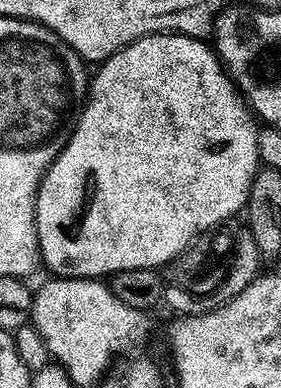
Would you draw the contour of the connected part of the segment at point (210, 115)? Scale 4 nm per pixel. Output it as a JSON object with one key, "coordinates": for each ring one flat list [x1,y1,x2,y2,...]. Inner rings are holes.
{"coordinates":[[151,33,148,37,139,37,134,43,130,43,124,49,119,49,113,57,107,57,105,61,99,62,96,74,91,74,90,80,86,85,86,96,79,106,78,116,75,118,74,124,71,126,70,132,67,134,66,140,61,144,59,153,56,154,51,165,44,172,44,178,40,181,40,189,36,192,36,234,38,235,38,243,40,244,40,255,43,264,48,264,51,271,58,277,90,277,93,279,108,279,113,275,130,271,136,268,150,268,159,270,161,267,167,266,176,260,178,254,188,245,193,244,196,238,207,234,209,231,215,230,216,225,223,223,227,217,232,217,236,212,243,210,248,203,248,192,252,186,253,179,256,178,258,170,261,168,260,156,258,155,258,121,251,109,248,108,243,97,240,96,239,89,233,83,231,77,228,76,228,70,220,64,220,58,217,57,215,48,207,40,199,37,187,37,181,33]]}

